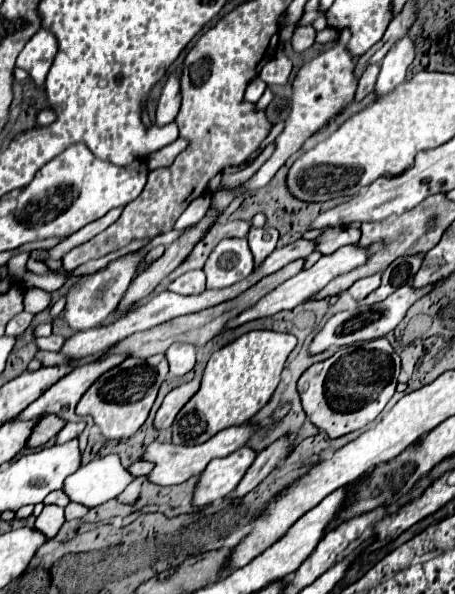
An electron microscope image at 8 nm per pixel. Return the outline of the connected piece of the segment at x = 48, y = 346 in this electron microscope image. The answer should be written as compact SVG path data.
M49 336L49 338L35 338L35 344L37 348L41 350L53 350L53 352L59 352L61 350L61 344L65 342L63 336Z

